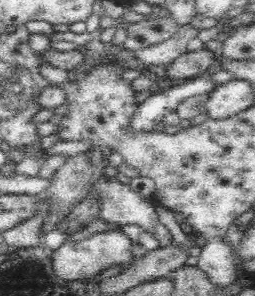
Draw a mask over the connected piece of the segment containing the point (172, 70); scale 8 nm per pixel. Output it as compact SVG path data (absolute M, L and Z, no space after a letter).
M203 47L196 51L183 52L173 63L167 67L167 75L172 79L193 78L203 72L213 63L213 51Z

